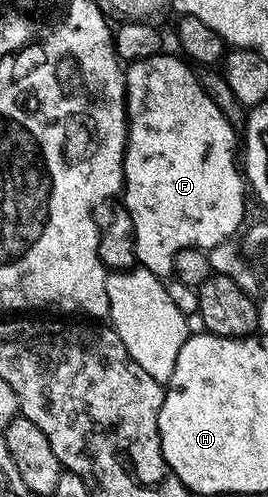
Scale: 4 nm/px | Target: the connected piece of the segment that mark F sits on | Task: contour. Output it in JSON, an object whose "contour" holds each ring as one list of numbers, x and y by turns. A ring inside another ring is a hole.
{"contour":[[159,53,147,59,136,61,129,64,124,71,126,77,126,159,122,163,124,196,126,195,124,209,132,217,134,244,136,245,136,257,138,258,137,266,141,270,150,271,153,275,159,277,173,276,174,258,176,253,180,253,180,249,188,249,189,247,209,249,233,240,235,238,233,235,236,234,235,236,237,236,243,226,242,218,246,215,246,195,248,199,248,187,244,182,243,172,240,170,236,151,234,155,236,128,226,120,224,113,220,113,220,109,212,101,212,97,208,97,208,93,202,88,199,76,197,74,193,75,189,71,191,68,177,54,175,54,176,56,166,54]]}

